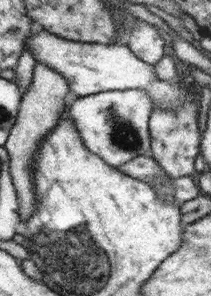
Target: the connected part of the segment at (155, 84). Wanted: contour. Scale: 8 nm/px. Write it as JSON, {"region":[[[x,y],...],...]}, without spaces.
{"region":[[[37,28],[27,37],[23,48],[29,49],[36,61],[41,61],[53,70],[59,71],[67,79],[70,88],[67,104],[72,103],[76,97],[88,94],[129,89],[144,90],[152,100],[154,108],[170,110],[178,108],[187,101],[186,90],[175,83],[178,79],[160,80],[155,75],[154,67],[135,56],[125,45],[107,46],[99,43],[71,42],[54,36],[43,28]]]}

